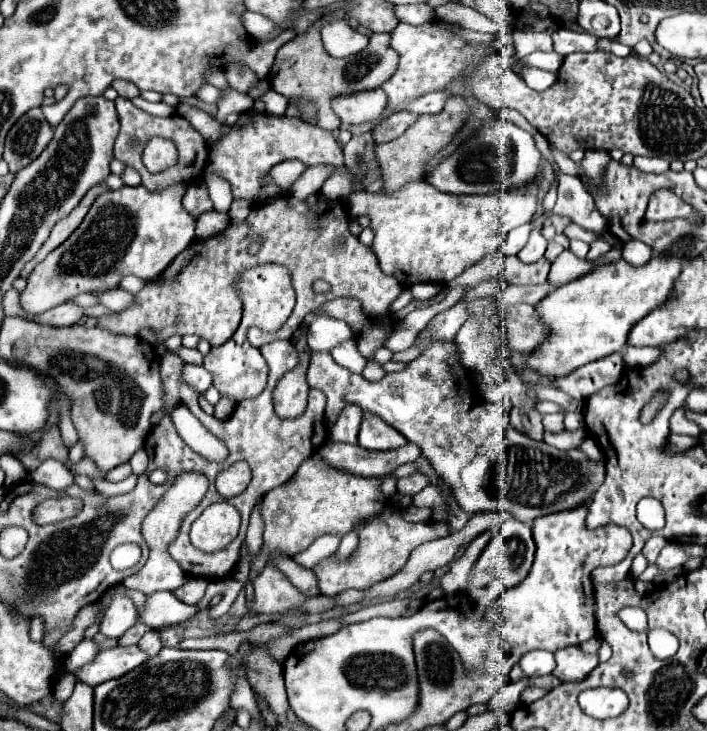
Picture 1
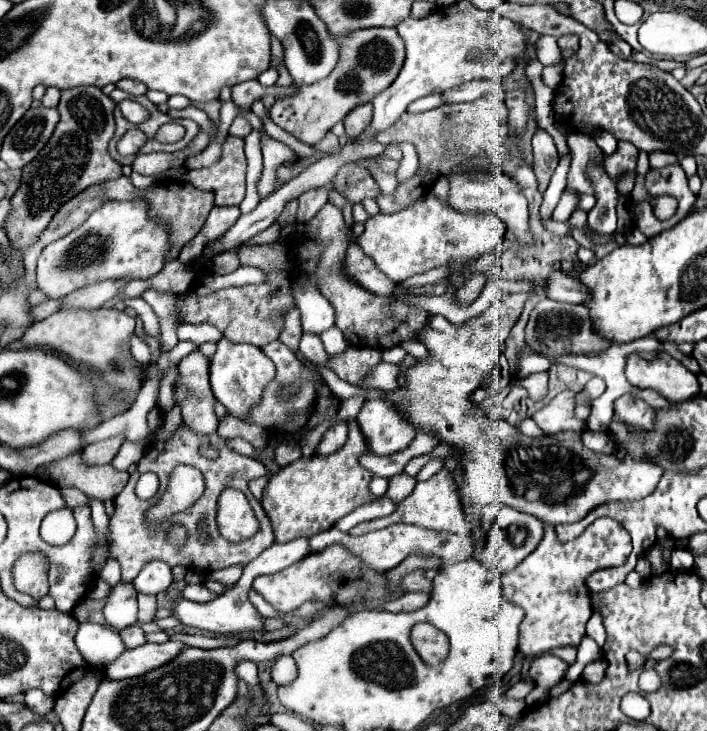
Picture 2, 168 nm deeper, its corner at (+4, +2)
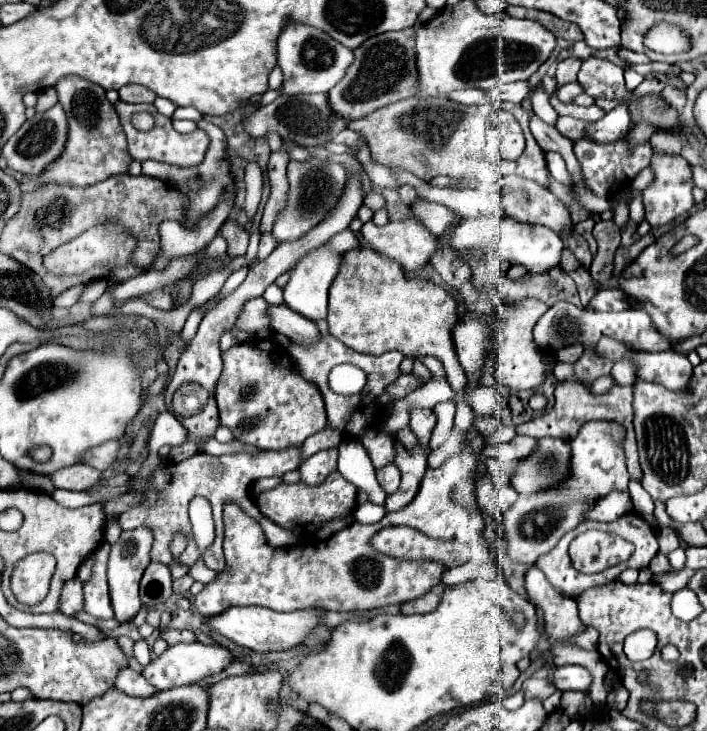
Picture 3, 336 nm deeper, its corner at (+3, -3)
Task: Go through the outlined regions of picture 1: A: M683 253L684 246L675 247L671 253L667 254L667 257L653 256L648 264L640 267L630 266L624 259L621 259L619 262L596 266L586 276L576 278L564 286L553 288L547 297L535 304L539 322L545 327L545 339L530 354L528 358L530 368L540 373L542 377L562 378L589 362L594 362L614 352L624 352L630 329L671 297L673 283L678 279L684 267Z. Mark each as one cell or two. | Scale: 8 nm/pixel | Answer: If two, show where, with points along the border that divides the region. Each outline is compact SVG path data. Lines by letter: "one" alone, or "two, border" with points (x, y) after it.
A: one

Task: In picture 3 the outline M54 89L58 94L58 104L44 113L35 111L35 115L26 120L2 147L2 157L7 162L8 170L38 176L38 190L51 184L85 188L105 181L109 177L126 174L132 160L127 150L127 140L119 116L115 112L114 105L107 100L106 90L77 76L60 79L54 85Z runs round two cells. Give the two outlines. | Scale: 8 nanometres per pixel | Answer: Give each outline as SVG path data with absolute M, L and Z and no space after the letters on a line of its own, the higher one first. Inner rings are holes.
M77 76L60 79L54 89L58 94L58 104L62 105L66 113L68 140L60 157L38 176L37 189L51 184L85 188L109 177L126 174L132 160L119 116L114 105L107 100L106 90Z
M56 104L44 113L35 111L34 114L21 125L15 135L10 136L2 147L2 157L7 162L8 170L29 176L39 176L41 172L44 172L48 165L60 157L65 148L65 142L68 140L68 122L61 104Z

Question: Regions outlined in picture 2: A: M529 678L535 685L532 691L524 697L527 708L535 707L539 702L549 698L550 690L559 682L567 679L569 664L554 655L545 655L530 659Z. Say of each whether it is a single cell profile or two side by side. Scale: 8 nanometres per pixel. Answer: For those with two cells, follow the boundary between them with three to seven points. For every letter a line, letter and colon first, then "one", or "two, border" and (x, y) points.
A: one

